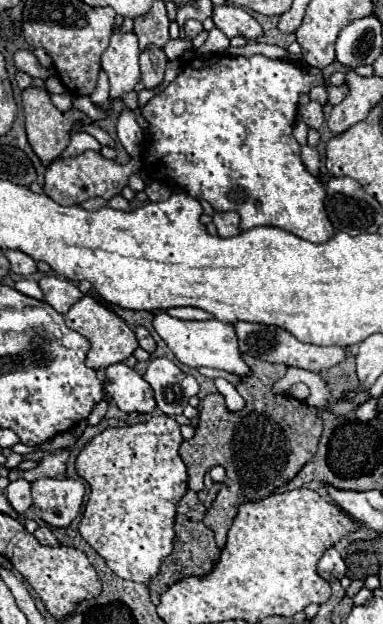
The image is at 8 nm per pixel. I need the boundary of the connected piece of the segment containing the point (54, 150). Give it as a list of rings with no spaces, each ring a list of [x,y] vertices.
[[[30,86],[22,92],[22,107],[25,118],[25,130],[28,134],[28,142],[34,148],[34,152],[38,154],[38,158],[42,160],[42,164],[50,164],[56,158],[60,158],[60,154],[64,152],[64,148],[70,142],[70,130],[74,126],[76,120],[82,120],[84,114],[78,110],[72,112],[60,112],[52,100],[50,100],[50,92],[46,88],[36,88]]]

